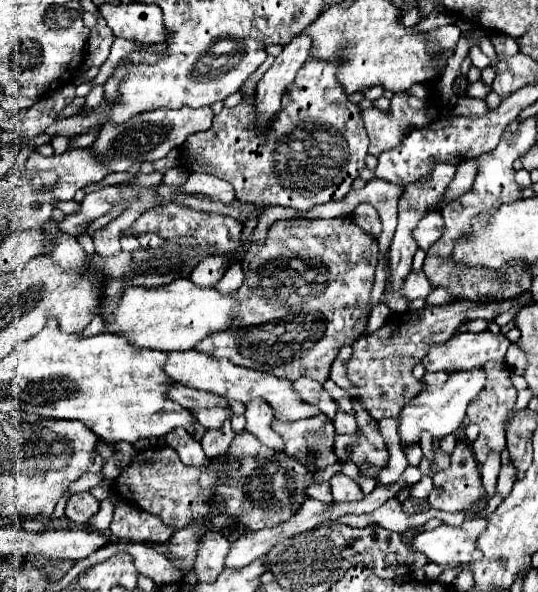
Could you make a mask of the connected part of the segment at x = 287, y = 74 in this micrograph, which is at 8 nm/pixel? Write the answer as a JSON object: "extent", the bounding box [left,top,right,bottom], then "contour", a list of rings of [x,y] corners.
{"extent":[255,37,309,129],"contour":[[[295,37],[289,45],[283,47],[281,55],[257,83],[255,113],[259,113],[259,121],[255,123],[255,129],[267,129],[267,117],[271,117],[271,113],[277,113],[283,91],[287,85],[291,85],[297,71],[309,57],[309,47],[309,37]]]}

